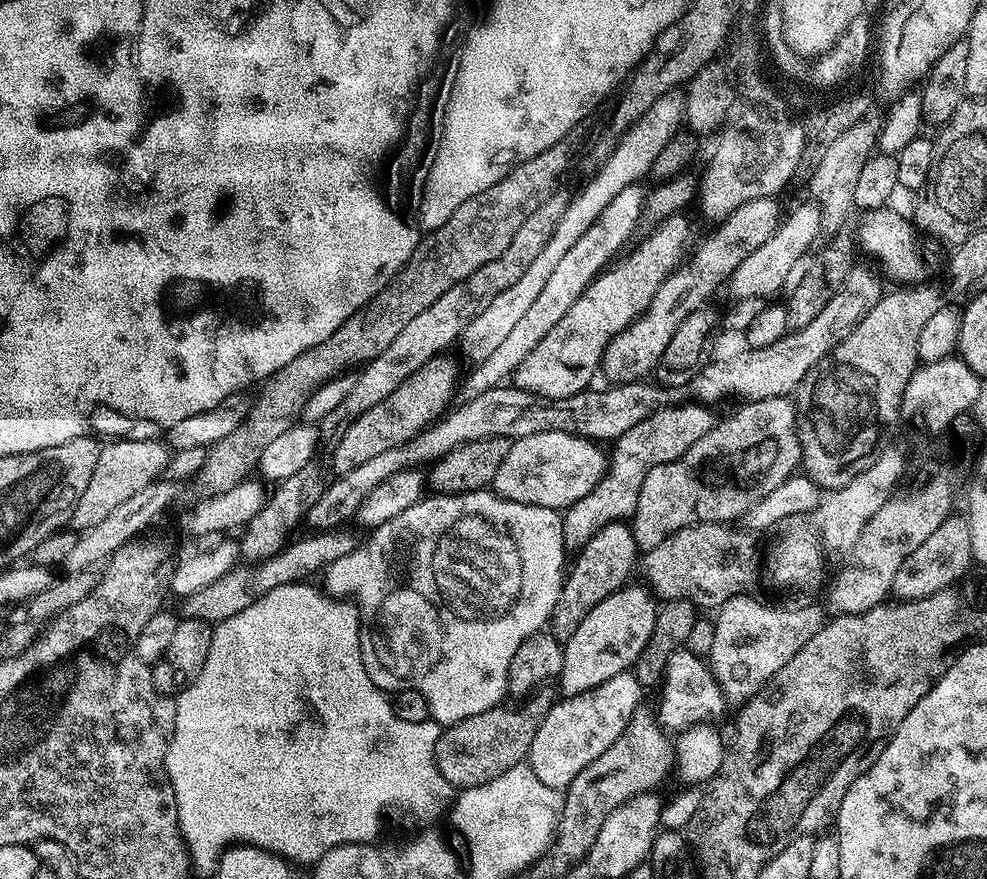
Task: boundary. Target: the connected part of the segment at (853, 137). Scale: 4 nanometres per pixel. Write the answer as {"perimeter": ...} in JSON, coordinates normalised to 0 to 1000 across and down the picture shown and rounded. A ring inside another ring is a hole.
{"perimeter":[[[872,137],[866,139],[861,148],[856,148],[840,167],[838,174],[830,185],[824,205],[818,209],[818,217],[823,217],[822,226],[828,237],[831,238],[831,257],[836,265],[847,264],[855,255],[859,240],[865,237],[865,214],[868,210],[869,201],[890,168],[892,149],[888,141],[875,141]]]}

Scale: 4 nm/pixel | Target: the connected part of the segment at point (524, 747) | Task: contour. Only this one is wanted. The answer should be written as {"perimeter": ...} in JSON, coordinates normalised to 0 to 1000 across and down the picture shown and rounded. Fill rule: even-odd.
{"perimeter":[[[551,780],[540,787],[528,800],[531,801],[528,805],[504,803],[488,812],[480,812],[480,817],[468,817],[468,821],[453,825],[447,832],[440,853],[442,875],[448,885],[452,885],[459,898],[469,899],[488,894],[505,885],[505,881],[534,866],[541,835],[545,835],[545,826],[553,821],[553,812],[557,812],[561,800],[561,787],[559,792],[557,784]]]}

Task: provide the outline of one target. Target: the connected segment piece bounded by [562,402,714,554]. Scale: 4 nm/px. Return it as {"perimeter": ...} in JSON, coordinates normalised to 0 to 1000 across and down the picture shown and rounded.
{"perimeter":[[[708,457],[701,460],[685,460],[668,464],[663,471],[650,476],[646,485],[638,485],[634,494],[622,502],[618,510],[618,522],[612,535],[612,543],[594,562],[594,567],[586,567],[576,578],[570,579],[569,608],[571,622],[583,630],[610,603],[610,598],[632,594],[639,589],[646,576],[646,562],[650,557],[650,548],[659,535],[668,528],[678,528],[693,516],[707,498],[711,498],[721,488],[722,465]]]}

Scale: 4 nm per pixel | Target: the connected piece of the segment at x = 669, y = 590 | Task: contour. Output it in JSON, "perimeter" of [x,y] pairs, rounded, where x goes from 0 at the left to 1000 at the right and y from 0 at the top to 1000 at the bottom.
{"perimeter":[[[734,594],[706,596],[667,617],[650,633],[656,668],[670,684],[697,683],[709,694],[725,694],[740,680],[755,677],[768,660],[768,623],[766,628],[757,604],[744,605],[740,601]]]}

